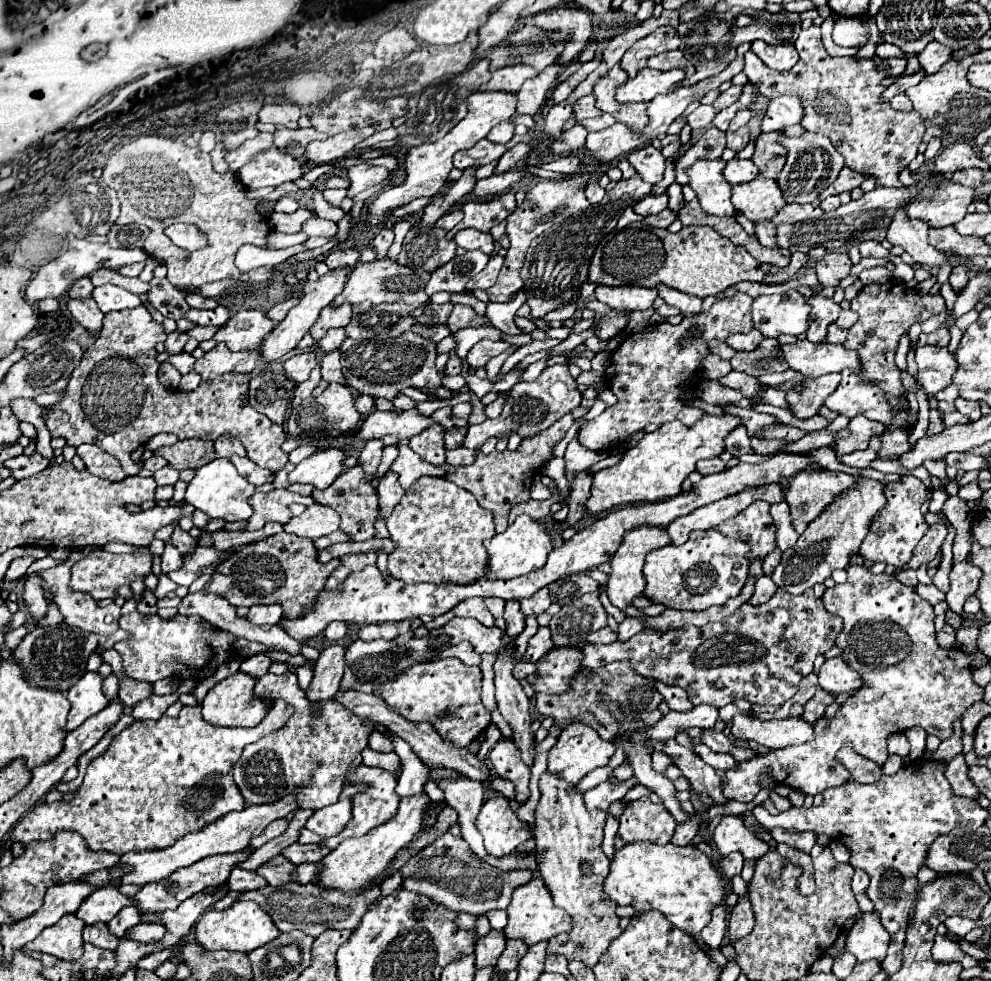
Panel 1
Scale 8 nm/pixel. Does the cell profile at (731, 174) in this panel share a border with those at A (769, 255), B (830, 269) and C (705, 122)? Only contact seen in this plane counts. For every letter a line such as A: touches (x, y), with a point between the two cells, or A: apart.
A: apart
B: apart
C: apart

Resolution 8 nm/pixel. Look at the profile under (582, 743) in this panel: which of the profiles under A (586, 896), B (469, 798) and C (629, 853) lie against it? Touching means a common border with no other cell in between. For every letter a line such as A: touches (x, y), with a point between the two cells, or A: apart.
A: touches (560, 778)
B: apart
C: apart

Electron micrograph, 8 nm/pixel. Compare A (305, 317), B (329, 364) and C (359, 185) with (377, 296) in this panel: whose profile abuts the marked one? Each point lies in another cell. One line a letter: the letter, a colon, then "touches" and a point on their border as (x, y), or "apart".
A: touches (343, 287)
B: apart
C: apart

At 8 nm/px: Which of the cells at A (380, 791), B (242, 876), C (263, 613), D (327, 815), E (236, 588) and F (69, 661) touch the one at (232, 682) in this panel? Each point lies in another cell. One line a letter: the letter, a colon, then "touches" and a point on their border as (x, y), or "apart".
A: apart
B: apart
C: apart
D: apart
E: apart
F: apart

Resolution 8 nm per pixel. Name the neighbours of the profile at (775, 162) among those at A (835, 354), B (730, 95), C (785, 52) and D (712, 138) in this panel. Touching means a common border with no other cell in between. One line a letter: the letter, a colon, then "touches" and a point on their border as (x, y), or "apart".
A: apart
B: apart
C: apart
D: apart

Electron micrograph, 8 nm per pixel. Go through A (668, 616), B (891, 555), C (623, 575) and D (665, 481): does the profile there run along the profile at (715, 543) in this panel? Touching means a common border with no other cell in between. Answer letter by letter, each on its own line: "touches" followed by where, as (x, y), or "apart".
A: touches (711, 606)
B: apart
C: touches (644, 563)
D: apart

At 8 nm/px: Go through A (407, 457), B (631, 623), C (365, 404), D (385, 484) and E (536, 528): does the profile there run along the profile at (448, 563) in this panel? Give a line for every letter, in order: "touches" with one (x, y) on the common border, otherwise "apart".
A: touches (416, 483)
B: apart
C: apart
D: touches (395, 506)
E: touches (486, 553)

